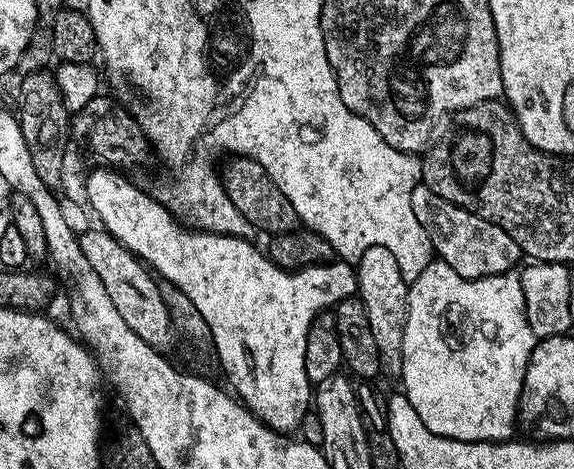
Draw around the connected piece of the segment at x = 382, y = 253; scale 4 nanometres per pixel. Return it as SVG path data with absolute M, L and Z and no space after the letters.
M370 247L362 251L360 260L355 262L356 287L361 303L366 307L366 319L370 319L370 331L374 335L374 344L378 347L378 359L383 376L386 378L400 377L402 371L403 331L406 327L406 315L408 314L408 286L402 271L398 271L398 259L386 251L386 247Z

